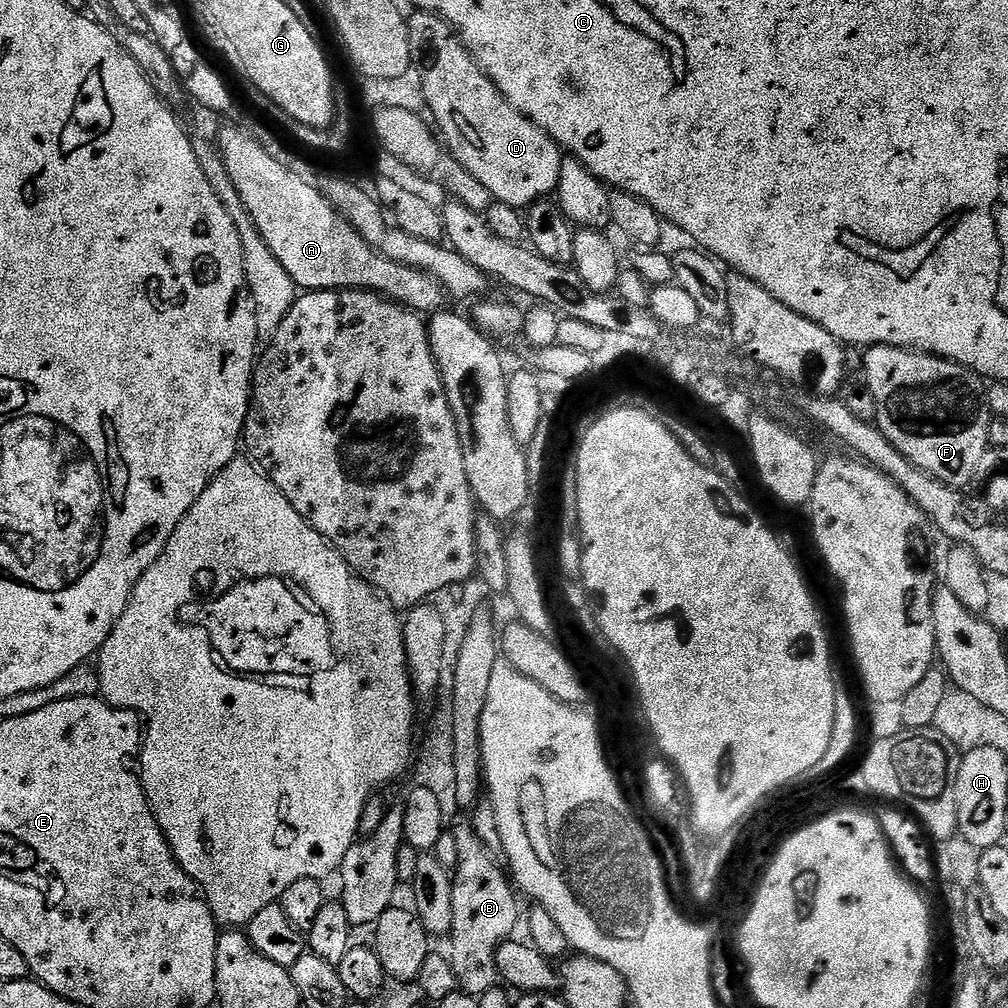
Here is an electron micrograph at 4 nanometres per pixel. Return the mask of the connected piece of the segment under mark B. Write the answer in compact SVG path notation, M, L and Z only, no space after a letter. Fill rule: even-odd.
M471 823L459 824L454 828L458 860L452 872L454 922L450 933L450 959L459 991L479 998L497 987L500 971L496 965L496 951L500 944L515 933L512 931L519 920L521 923L522 908L520 912L520 904L516 901L518 892L509 873L496 864Z

